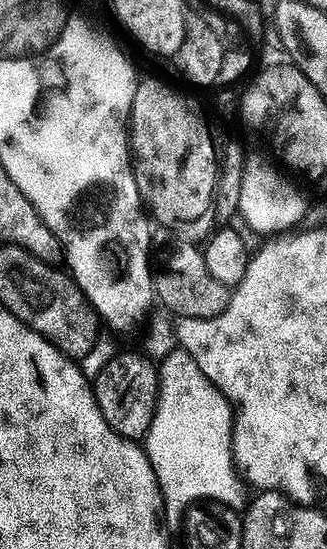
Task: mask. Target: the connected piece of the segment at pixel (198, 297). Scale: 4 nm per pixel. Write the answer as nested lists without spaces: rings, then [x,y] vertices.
[[[182,242],[162,262],[162,267],[153,271],[154,296],[163,302],[172,313],[183,318],[218,318],[230,302],[231,291],[206,267],[206,256],[190,242]]]

